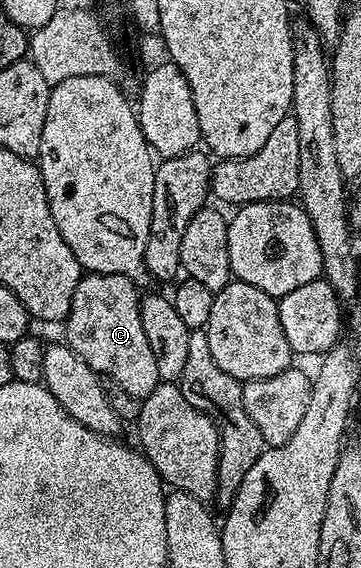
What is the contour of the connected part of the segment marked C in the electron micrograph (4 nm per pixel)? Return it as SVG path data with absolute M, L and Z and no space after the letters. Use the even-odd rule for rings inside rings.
M83 273L76 284L76 292L72 294L72 308L64 323L64 342L99 376L117 380L125 390L132 392L132 396L144 399L152 392L152 388L158 386L160 379L156 372L156 356L152 356L152 348L144 337L144 323L140 320L140 290L134 287L134 280L128 274Z

